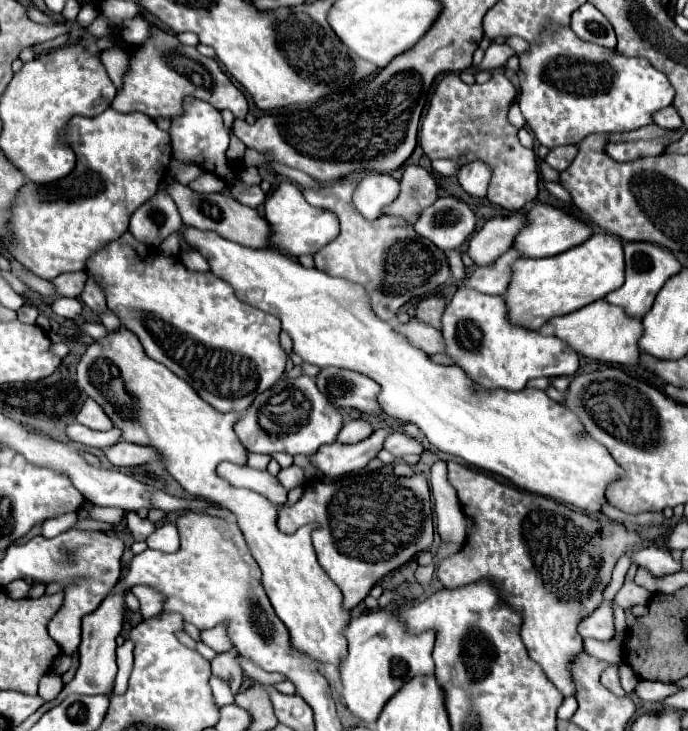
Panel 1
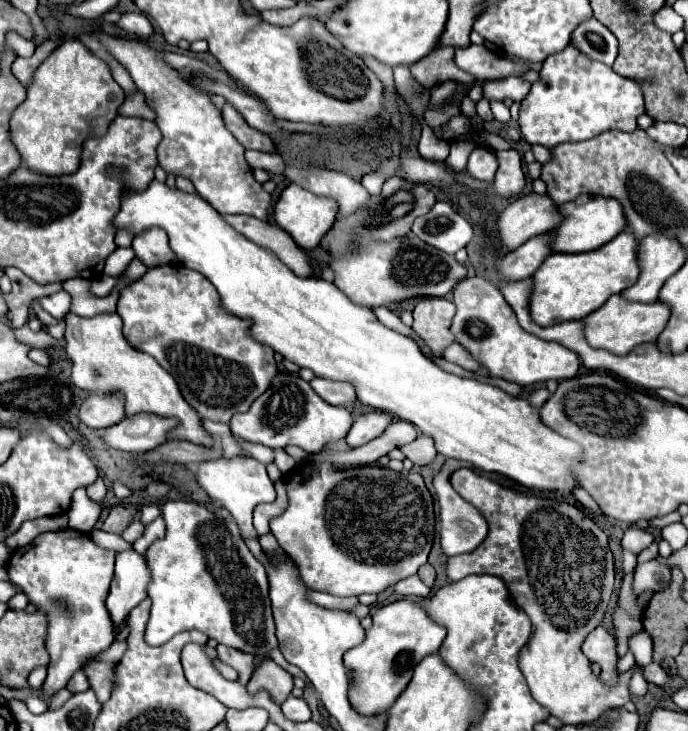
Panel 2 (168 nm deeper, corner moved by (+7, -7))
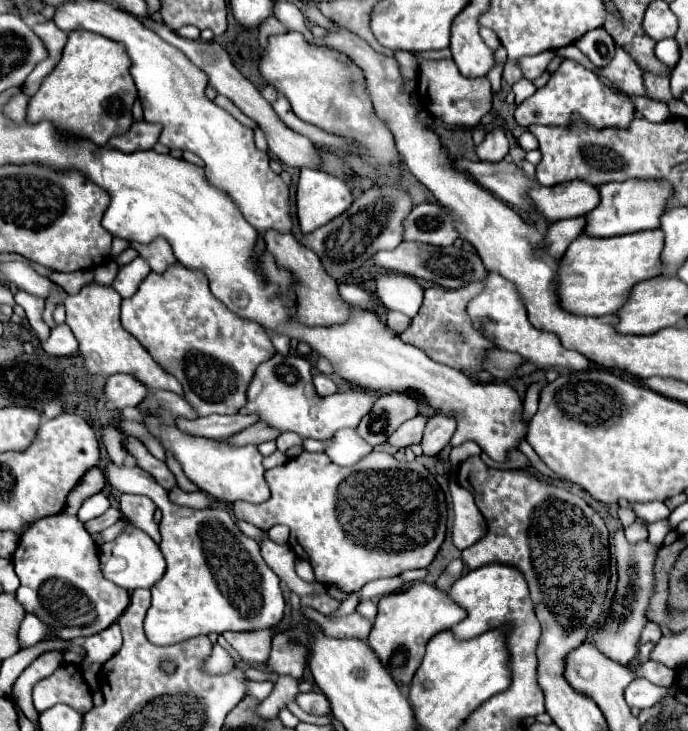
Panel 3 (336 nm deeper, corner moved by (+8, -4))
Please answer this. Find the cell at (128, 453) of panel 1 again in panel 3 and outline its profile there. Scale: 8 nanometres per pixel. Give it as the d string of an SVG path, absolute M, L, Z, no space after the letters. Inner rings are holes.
M259 421L259 423L255 423L255 425L243 429L241 433L229 437L227 441L229 441L231 445L249 445L249 443L251 443L251 445L259 445L259 443L263 443L263 441L275 441L279 435L281 435L279 429L271 429L269 425L263 425L263 421Z

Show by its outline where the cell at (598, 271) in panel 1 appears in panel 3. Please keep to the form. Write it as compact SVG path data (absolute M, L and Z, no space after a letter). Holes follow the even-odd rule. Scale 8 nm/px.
M661 229L637 231L637 233L617 235L617 237L587 237L587 235L581 235L565 251L561 271L559 271L559 299L561 299L563 309L567 309L571 313L577 313L577 315L593 315L593 317L617 313L625 305L631 289L639 281L659 275L661 251L663 251L663 231Z

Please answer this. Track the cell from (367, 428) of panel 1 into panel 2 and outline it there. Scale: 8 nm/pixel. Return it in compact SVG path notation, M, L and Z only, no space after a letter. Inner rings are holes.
M368 412L368 414L362 414L354 420L348 436L344 438L348 446L356 448L356 446L362 446L370 440L374 440L376 436L380 436L380 432L384 432L384 428L392 422L392 416L386 414L386 412Z

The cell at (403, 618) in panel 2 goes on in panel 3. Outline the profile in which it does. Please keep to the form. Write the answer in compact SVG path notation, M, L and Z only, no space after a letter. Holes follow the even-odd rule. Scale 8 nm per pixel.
M415 581L405 591L381 597L379 613L377 613L373 631L369 635L369 647L377 653L383 667L391 673L395 681L409 685L423 661L427 641L439 631L451 629L465 617L467 617L465 609L455 605L455 601L451 601L447 591L437 589L433 583Z

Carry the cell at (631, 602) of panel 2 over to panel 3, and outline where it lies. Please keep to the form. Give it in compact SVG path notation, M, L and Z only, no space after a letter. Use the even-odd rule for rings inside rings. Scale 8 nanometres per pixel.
M669 519L649 523L649 541L651 543L655 543L655 545L663 543L663 539L665 539L667 533L669 533Z

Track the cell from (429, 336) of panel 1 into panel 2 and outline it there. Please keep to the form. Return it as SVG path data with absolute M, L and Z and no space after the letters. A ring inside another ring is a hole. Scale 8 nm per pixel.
M450 344L444 352L442 352L442 358L448 360L448 362L454 362L466 370L478 370L480 364L476 364L476 360L460 346L460 344Z

